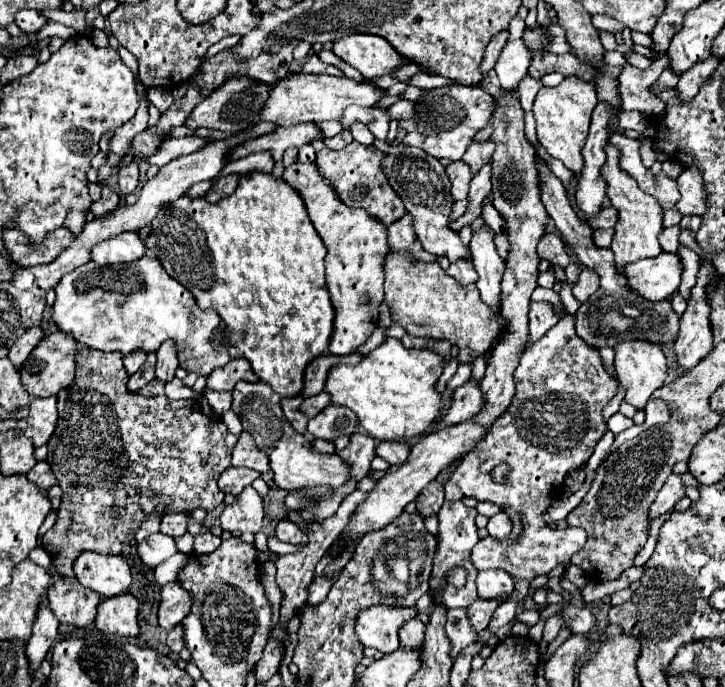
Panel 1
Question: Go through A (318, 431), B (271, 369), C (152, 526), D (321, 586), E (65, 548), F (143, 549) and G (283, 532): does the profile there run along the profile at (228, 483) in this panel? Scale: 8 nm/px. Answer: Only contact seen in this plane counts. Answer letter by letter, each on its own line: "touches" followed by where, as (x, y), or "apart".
A: apart
B: apart
C: apart
D: apart
E: touches (218, 478)
F: apart
G: apart

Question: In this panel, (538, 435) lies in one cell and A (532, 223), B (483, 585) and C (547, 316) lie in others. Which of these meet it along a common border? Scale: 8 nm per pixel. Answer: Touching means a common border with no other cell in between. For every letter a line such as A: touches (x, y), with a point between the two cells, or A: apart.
A: touches (514, 387)
B: touches (498, 568)
C: touches (546, 332)

